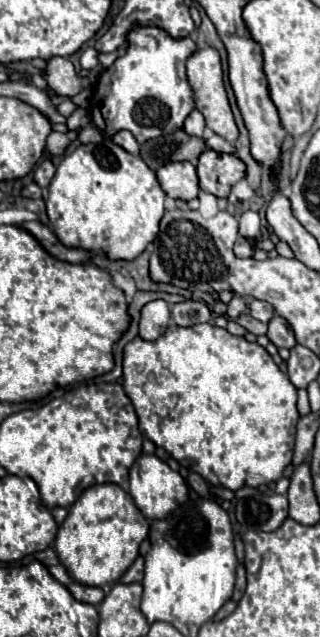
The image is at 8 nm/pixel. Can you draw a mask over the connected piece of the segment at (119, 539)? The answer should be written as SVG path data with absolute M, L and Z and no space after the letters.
M114 483L86 487L70 505L68 517L58 529L54 551L68 575L82 585L104 587L116 583L138 557L138 547L148 535L148 519L134 505L132 497Z

